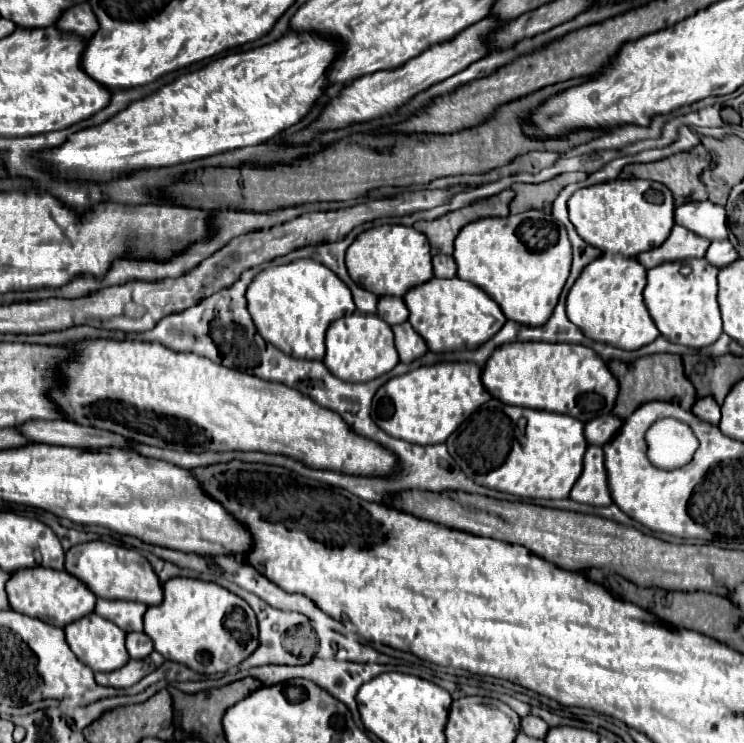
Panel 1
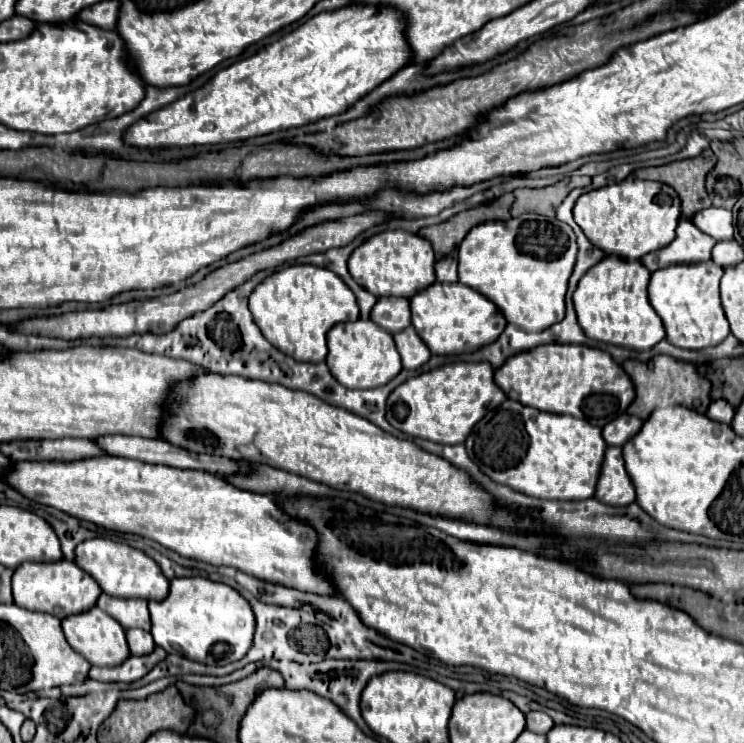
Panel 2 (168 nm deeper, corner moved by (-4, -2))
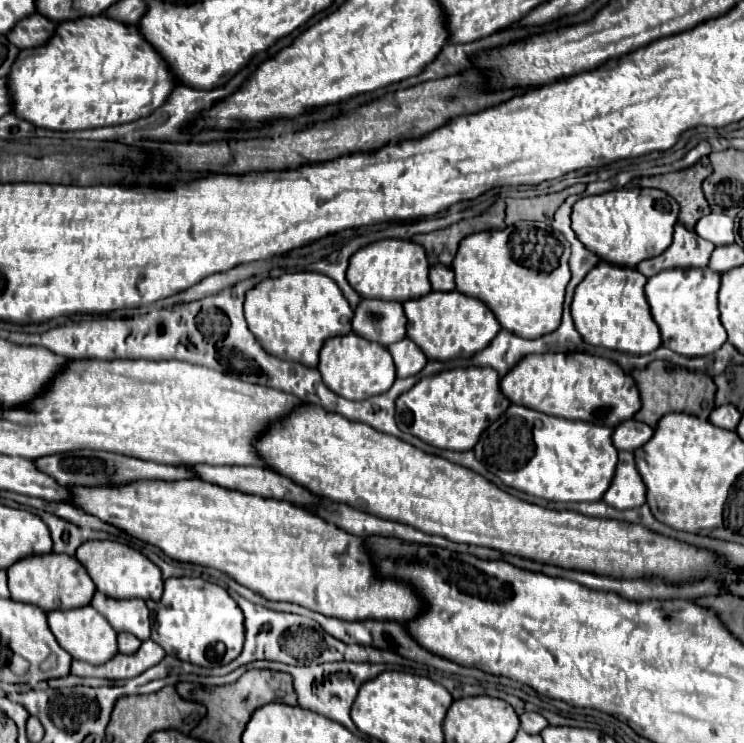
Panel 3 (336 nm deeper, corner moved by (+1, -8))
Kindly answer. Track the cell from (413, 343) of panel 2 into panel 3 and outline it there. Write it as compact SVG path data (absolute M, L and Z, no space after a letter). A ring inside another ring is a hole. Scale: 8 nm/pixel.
M409 337L389 345L387 349L389 349L391 357L393 357L393 363L395 363L399 379L417 375L427 363L427 357L421 353L421 349L417 349L417 345Z

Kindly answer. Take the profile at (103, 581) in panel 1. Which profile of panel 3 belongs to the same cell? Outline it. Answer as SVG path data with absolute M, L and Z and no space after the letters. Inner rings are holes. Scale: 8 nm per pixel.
M87 541L77 549L79 563L89 571L89 577L95 581L97 589L115 599L153 599L159 601L163 593L161 569L153 565L145 555L131 549L129 545L117 541Z

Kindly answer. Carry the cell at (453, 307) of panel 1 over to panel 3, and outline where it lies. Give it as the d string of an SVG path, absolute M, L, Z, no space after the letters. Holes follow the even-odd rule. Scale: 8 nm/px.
M431 291L425 297L411 299L403 303L405 315L409 319L407 323L407 337L417 343L417 347L425 353L427 359L435 361L447 361L463 355L473 355L499 333L501 325L491 313L489 307L485 307L479 299L467 297L459 291Z

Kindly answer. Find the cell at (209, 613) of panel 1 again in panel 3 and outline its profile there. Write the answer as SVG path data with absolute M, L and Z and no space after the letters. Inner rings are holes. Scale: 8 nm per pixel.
M171 577L165 581L165 593L161 601L147 601L147 605L151 617L150 638L157 641L169 655L175 655L181 661L201 667L217 667L231 663L243 649L243 613L231 595L215 583L191 577Z

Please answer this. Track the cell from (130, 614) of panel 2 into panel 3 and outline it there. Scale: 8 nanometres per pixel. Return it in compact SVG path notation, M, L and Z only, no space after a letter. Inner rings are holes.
M97 591L93 595L91 607L95 607L115 631L127 631L141 641L149 639L151 617L143 599L113 599Z

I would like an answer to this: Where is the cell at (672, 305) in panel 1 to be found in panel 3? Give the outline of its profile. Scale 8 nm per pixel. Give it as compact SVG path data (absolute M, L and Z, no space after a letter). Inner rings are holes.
M709 267L703 269L669 269L653 275L645 285L645 295L651 305L651 315L659 325L663 345L685 357L701 357L717 351L725 341L727 333L719 319L717 291L719 273Z

